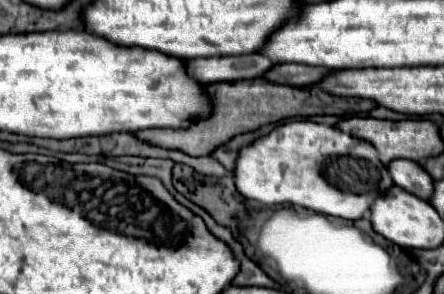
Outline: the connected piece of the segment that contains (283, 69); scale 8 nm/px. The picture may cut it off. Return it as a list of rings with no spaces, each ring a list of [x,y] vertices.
[[[276,64],[268,72],[262,74],[262,78],[276,82],[276,84],[288,84],[288,86],[306,86],[312,82],[318,82],[328,70],[316,70],[312,66],[296,66],[296,64]]]

